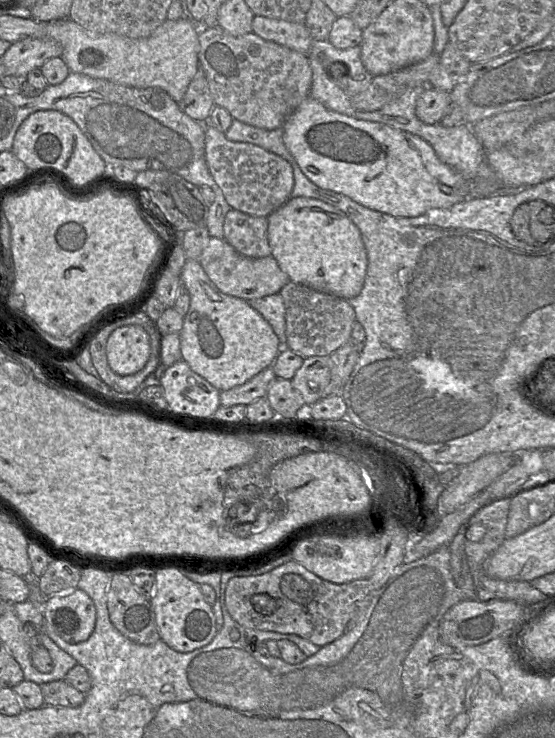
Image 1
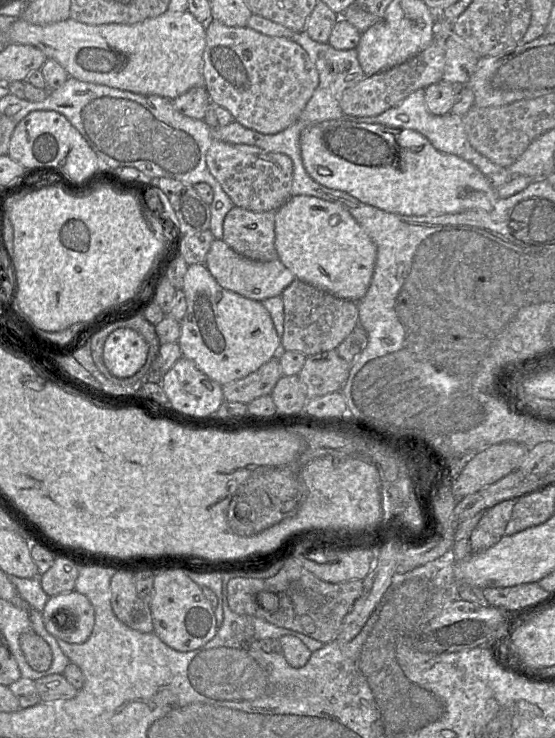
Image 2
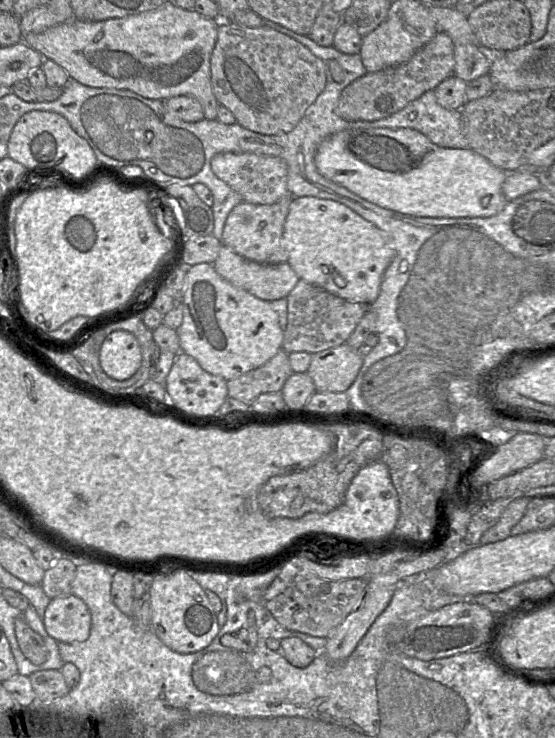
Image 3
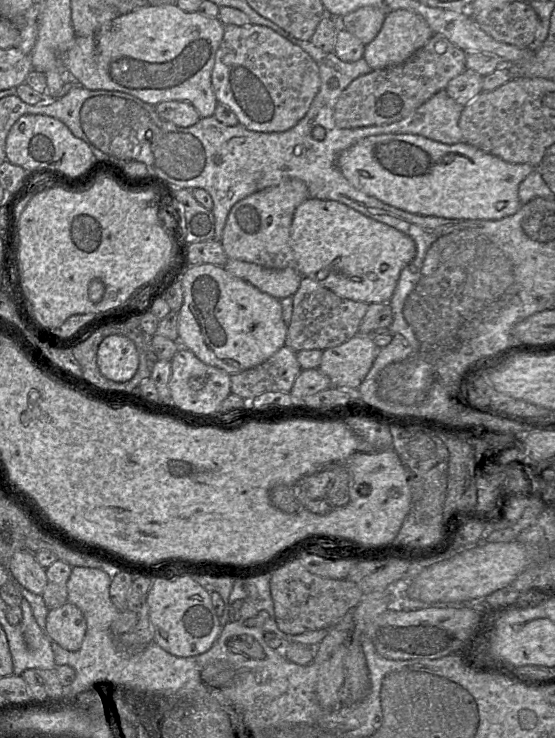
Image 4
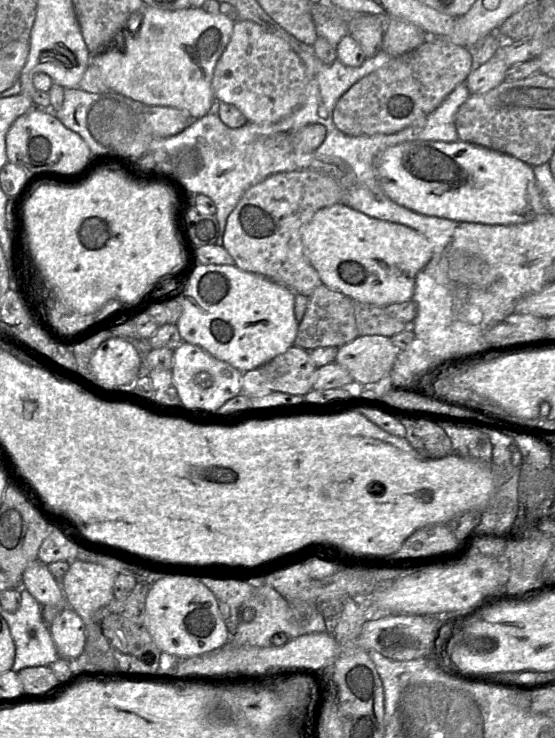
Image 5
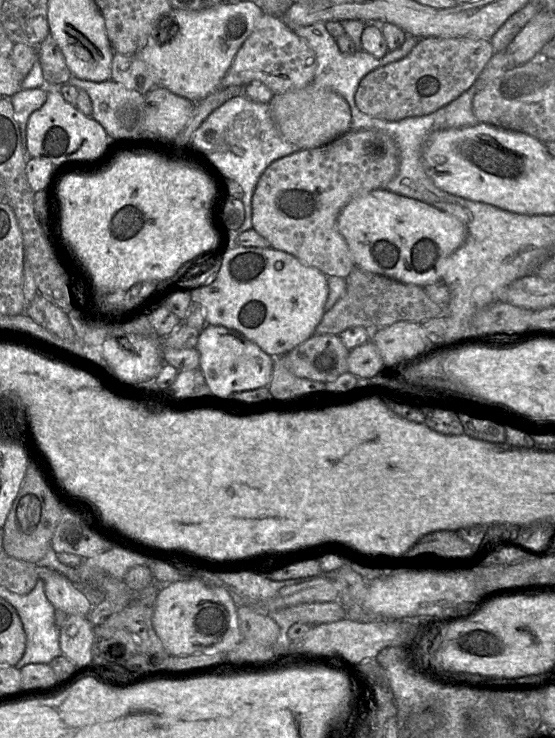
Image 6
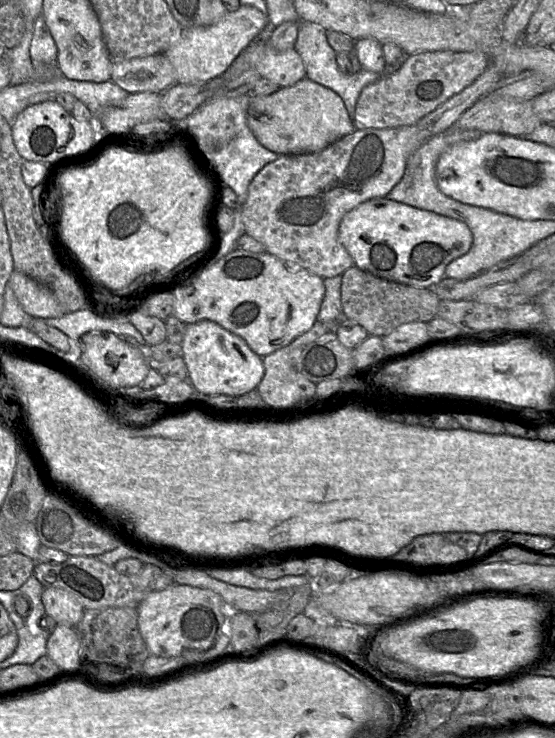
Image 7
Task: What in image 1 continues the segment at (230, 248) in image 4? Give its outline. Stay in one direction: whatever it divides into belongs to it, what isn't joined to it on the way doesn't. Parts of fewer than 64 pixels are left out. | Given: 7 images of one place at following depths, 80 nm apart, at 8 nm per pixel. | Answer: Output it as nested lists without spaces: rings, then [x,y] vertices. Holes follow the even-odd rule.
[[[231,209],[224,220],[224,239],[242,256],[271,256],[268,218],[248,215]]]

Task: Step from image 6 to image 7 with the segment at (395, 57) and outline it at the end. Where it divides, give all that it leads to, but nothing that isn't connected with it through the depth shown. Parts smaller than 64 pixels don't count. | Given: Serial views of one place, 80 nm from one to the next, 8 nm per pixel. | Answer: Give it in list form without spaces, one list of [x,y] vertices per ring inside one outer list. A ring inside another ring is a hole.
[[[301,21],[295,49],[305,64],[306,78],[336,92],[343,99],[352,120],[353,111],[355,112],[356,110],[356,104],[362,89],[371,83],[388,77],[383,75],[382,72],[372,72],[365,69],[353,75],[344,74],[338,66],[337,53],[328,42],[326,30],[319,24]]]

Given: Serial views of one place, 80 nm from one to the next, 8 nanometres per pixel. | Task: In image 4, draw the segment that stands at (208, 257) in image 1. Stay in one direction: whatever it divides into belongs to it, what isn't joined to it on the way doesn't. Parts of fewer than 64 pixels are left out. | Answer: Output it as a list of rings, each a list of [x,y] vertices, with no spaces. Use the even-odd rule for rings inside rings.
[[[228,259],[224,268],[270,296],[283,299],[293,296],[302,280],[296,269],[271,269],[250,262]]]

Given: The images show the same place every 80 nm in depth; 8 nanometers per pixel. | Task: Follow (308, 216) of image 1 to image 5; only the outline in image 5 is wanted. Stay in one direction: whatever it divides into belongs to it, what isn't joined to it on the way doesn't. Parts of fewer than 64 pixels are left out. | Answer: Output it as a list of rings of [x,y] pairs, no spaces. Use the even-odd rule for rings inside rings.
[[[336,203],[320,209],[301,227],[304,253],[317,271],[323,285],[355,302],[384,306],[412,299],[415,277],[431,260],[429,239],[414,228],[370,217],[346,204]]]

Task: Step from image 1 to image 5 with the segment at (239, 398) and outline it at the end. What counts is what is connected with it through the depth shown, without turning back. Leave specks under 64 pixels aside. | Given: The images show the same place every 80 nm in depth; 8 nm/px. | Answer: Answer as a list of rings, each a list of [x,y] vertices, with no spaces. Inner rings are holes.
[[[292,346],[264,365],[242,373],[239,395],[255,397],[273,392],[306,395],[312,390],[311,374],[315,369],[309,351]]]

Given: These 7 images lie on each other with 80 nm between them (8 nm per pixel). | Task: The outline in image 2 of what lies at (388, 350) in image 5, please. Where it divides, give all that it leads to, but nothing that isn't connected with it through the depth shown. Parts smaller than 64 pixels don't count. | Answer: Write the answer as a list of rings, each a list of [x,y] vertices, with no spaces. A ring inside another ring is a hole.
[[[336,349],[308,356],[298,374],[308,399],[341,392],[351,365],[339,356]]]

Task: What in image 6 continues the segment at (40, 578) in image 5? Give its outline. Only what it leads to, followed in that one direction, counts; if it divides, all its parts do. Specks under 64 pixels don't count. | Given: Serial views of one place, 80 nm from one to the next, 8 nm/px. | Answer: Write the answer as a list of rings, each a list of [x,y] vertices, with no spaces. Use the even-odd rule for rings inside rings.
[[[59,573],[44,579],[44,591],[56,610],[67,615],[88,616],[92,605],[88,598],[66,577]]]

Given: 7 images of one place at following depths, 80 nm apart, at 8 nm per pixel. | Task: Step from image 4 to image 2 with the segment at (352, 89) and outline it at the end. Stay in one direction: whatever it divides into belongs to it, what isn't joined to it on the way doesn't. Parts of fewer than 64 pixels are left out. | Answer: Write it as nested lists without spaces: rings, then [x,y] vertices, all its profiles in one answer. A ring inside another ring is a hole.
[[[436,37],[422,52],[393,68],[367,76],[342,94],[340,106],[346,116],[370,117],[401,104],[411,93],[442,80],[445,69],[445,37]]]

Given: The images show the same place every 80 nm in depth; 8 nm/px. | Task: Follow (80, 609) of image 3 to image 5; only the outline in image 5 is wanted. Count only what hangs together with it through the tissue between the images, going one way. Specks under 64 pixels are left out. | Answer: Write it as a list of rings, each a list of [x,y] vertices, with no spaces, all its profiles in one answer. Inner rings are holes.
[[[71,607],[64,609],[49,626],[59,657],[75,659],[86,644],[85,624]]]

